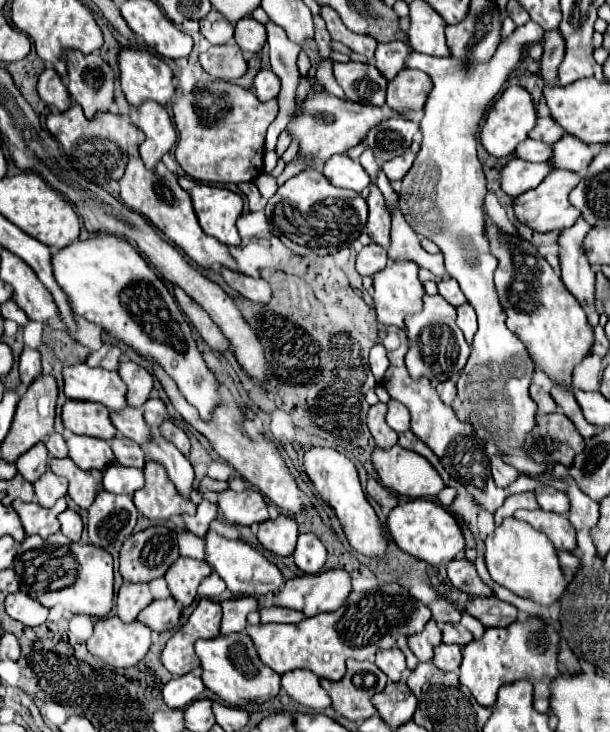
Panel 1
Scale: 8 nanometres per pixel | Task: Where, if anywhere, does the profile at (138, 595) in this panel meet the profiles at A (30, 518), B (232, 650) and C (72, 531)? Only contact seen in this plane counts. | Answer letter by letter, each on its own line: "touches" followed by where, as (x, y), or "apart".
A: apart
B: apart
C: apart

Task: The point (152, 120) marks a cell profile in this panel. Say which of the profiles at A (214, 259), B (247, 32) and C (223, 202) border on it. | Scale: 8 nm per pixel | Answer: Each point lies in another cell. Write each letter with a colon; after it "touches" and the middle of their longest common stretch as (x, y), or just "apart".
A: touches (144, 164)
B: apart
C: apart

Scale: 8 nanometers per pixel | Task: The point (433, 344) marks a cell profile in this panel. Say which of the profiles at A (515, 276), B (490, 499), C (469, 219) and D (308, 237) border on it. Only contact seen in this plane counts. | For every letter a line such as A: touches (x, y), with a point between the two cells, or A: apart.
A: apart
B: touches (428, 379)
C: touches (468, 357)
D: apart

